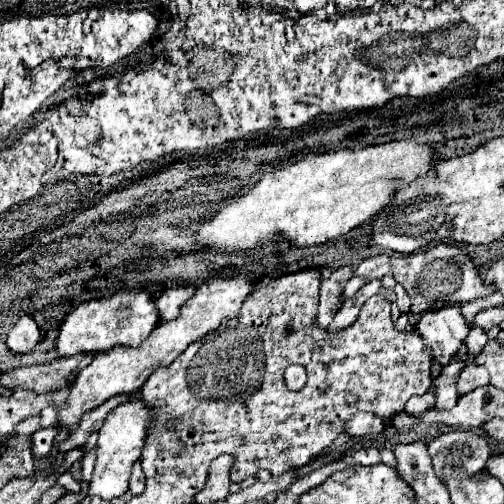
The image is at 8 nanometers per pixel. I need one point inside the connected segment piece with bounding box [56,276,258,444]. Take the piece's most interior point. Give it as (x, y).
(123, 369)

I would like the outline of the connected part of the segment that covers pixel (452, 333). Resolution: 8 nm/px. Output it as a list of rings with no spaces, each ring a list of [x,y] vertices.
[[[458,306],[440,308],[436,312],[424,312],[416,324],[416,330],[434,352],[434,360],[446,366],[456,356],[470,332],[470,324],[460,314]]]

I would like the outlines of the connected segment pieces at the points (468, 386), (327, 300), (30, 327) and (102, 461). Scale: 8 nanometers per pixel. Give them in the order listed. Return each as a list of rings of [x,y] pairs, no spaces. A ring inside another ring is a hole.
[[[470,362],[462,374],[460,374],[460,380],[458,380],[458,394],[464,396],[476,390],[478,386],[484,386],[484,384],[490,384],[490,376],[486,372],[484,366],[476,366],[474,362]]]
[[[342,266],[342,268],[334,270],[332,276],[322,282],[322,288],[320,288],[320,314],[318,314],[318,322],[316,322],[320,328],[326,328],[334,320],[336,312],[342,306],[340,292],[344,292],[344,286],[350,278],[352,278],[352,266]]]
[[[22,316],[8,332],[8,348],[14,354],[30,352],[40,342],[40,328],[32,316]]]
[[[132,398],[114,410],[110,410],[108,418],[104,420],[102,428],[98,430],[98,458],[94,466],[94,478],[90,482],[88,498],[100,496],[104,500],[114,500],[128,492],[128,480],[132,476],[134,462],[140,460],[142,448],[148,438],[148,426],[150,426],[150,408],[144,404],[142,398]]]

